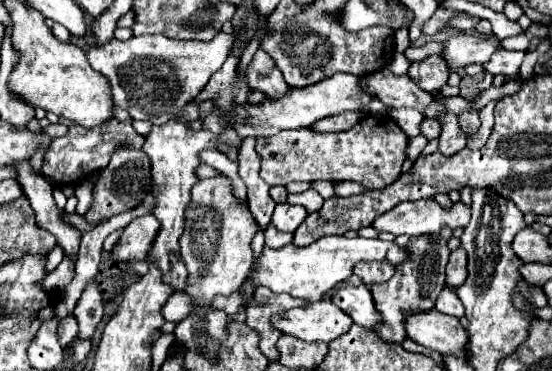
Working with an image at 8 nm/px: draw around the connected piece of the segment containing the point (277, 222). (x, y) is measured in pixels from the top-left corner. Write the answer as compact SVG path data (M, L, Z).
M279 204L273 212L273 226L283 232L295 232L299 224L305 220L307 210L303 206L291 206L291 204Z

